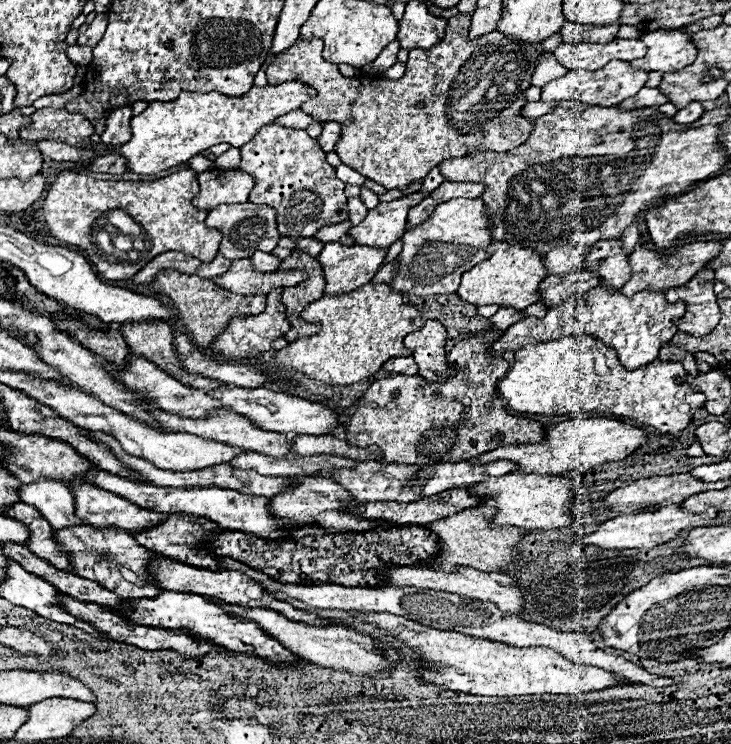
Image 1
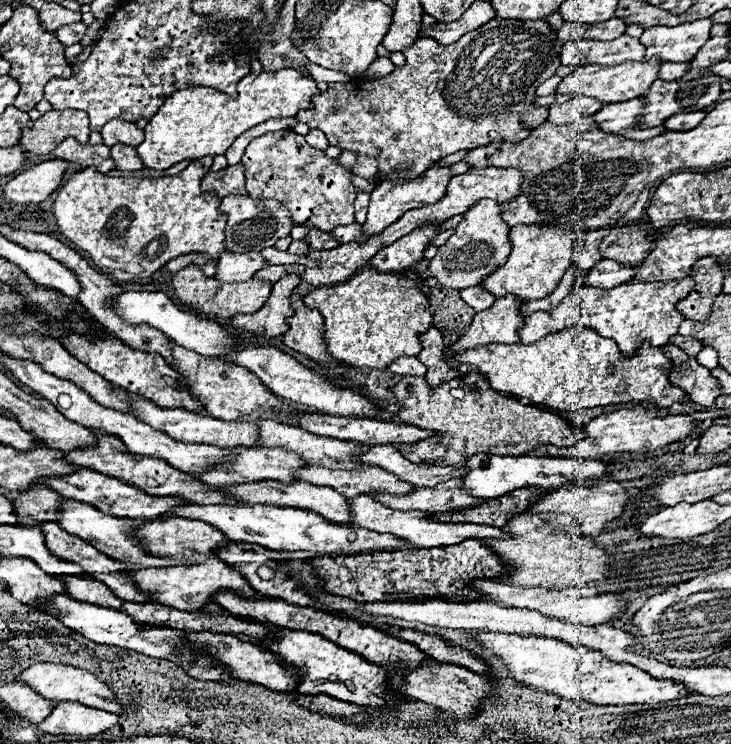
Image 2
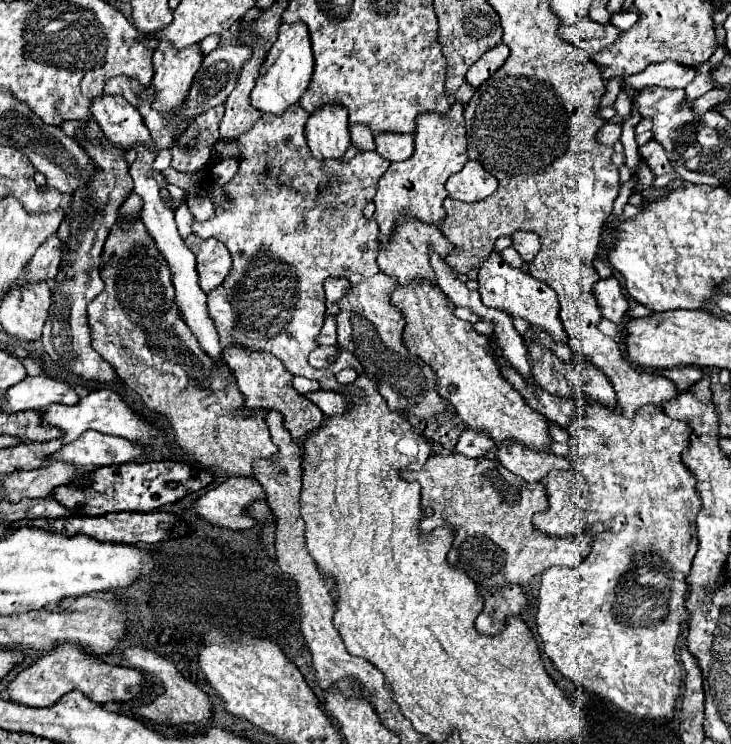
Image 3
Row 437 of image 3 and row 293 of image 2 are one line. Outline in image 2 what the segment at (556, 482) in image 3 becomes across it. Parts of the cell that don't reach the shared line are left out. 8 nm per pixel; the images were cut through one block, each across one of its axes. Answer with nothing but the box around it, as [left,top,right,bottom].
[518,280,694,356]

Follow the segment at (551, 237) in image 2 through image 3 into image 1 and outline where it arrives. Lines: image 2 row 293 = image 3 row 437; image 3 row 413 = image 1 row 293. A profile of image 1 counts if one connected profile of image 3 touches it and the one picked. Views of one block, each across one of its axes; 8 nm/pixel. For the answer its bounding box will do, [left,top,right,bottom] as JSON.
[456,242,546,308]

